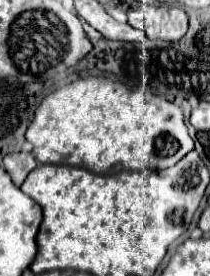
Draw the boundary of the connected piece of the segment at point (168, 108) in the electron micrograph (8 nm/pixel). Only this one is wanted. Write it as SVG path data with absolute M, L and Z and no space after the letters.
M105 77L79 79L49 93L35 109L35 117L25 137L33 145L31 153L39 163L83 167L99 175L111 175L121 169L167 169L179 163L193 149L193 139L187 133L183 111L177 105L145 91L143 87L129 89L127 85Z

